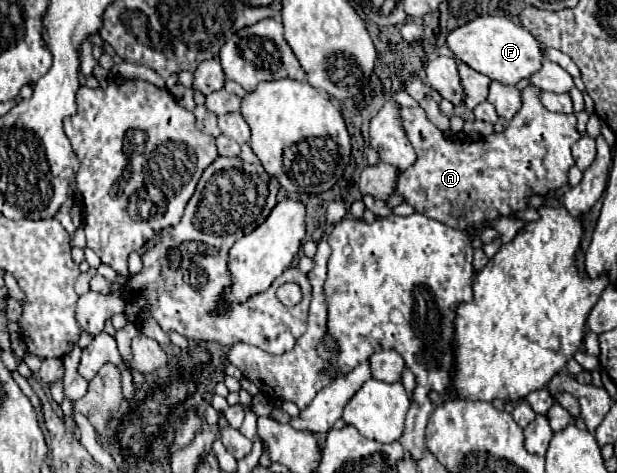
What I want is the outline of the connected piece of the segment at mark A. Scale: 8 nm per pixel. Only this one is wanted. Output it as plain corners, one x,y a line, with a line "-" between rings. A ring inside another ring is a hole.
533,85
521,91
523,107
509,121
509,127
503,133
491,133
481,137
479,141
463,141
445,137
425,115
421,107
401,107
399,119
403,131
411,145
417,151
417,161
397,177
395,195
401,195
417,213
423,213
431,219
437,219
453,229
467,231
475,229
475,235
499,217
513,217
517,211
529,207
529,199
533,195
545,195
561,189
567,183
567,173
575,165
571,157
573,143
581,137
577,131
577,117
571,113
551,113
541,103
541,91

